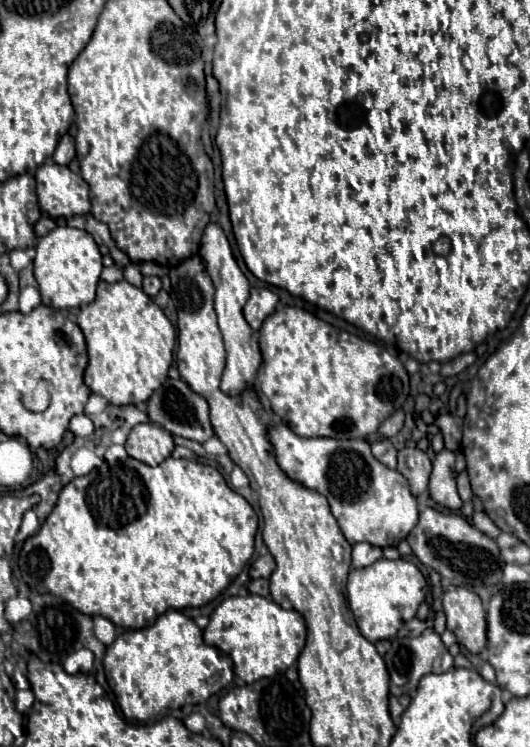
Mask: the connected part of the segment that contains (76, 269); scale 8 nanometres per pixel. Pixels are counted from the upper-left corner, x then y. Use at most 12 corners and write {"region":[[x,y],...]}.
{"region":[[86,230],[38,238],[42,304],[76,308],[96,296],[102,254]]}

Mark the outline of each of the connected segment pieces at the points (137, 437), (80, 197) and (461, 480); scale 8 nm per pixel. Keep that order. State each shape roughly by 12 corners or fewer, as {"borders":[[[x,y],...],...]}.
{"borders":[[[150,422],[134,426],[128,456],[148,466],[174,450],[172,434]],[[68,166],[34,176],[52,218],[90,214],[90,190]],[[468,470],[458,474],[458,492],[464,500],[472,498]]]}

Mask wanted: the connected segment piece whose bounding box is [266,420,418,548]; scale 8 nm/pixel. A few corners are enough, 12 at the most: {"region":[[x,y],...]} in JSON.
{"region":[[274,420],[280,470],[328,498],[350,544],[418,524],[398,470],[366,440],[308,440]]}

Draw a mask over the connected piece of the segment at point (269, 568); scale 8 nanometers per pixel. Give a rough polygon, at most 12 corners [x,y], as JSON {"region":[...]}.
{"region":[[258,556],[250,566],[252,578],[270,578],[276,560]]}

